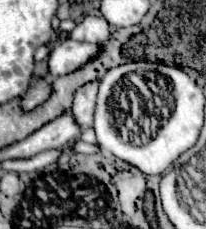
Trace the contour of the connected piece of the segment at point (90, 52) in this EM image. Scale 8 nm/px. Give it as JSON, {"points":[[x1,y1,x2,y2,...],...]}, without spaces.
{"points":[[67,37,67,39,59,41,57,47,51,51,49,63,47,63,49,73,55,77,67,75,67,73,79,69,81,65,85,65,99,51,101,51,101,47,95,43,79,43,79,41,73,41]]}

